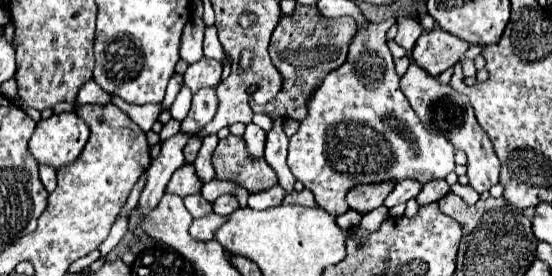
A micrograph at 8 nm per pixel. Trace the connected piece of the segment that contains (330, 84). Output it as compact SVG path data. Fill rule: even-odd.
M391 16L391 18L387 18L387 20L379 22L379 24L369 24L367 30L357 30L357 34L353 36L353 42L351 42L351 46L349 46L349 56L347 56L347 60L345 60L345 64L343 64L341 68L333 70L331 74L327 74L327 78L325 78L323 84L315 90L315 94L311 96L311 100L309 100L309 104L307 104L307 108L309 108L307 118L301 120L299 130L289 138L289 156L287 156L287 164L289 164L291 172L295 174L295 178L297 178L299 182L305 184L307 190L311 190L311 192L315 194L317 204L319 204L323 210L327 210L329 214L333 214L333 216L339 216L339 214L343 214L343 212L349 210L347 202L345 202L345 192L347 192L349 188L357 186L357 184L371 184L371 182L385 182L385 180L395 180L395 182L399 182L399 180L405 180L405 178L413 178L413 180L419 180L419 182L425 184L425 182L429 182L429 180L433 180L433 178L445 178L445 176L455 168L453 146L449 144L449 140L443 138L443 136L439 136L439 134L431 134L431 132L427 132L427 128L423 128L421 120L415 116L415 110L413 110L411 104L405 100L405 94L403 94L401 88L399 88L399 76L397 76L395 66L393 66L393 56L391 56L391 52L389 52L389 48L387 48L387 44L385 44L385 34L387 34L387 30L389 30L395 22L397 22L397 18Z

